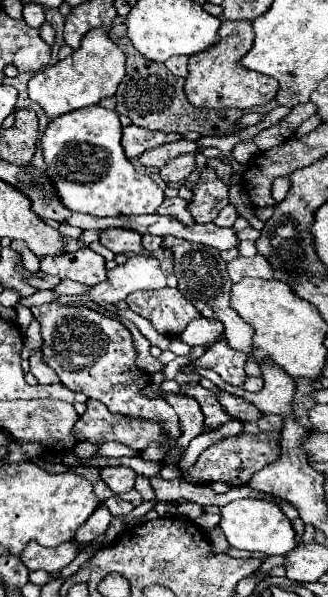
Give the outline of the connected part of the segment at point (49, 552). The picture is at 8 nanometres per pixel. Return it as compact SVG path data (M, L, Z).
M31 541L23 551L21 551L21 561L31 569L43 569L49 573L61 571L63 567L67 567L77 555L77 547L73 543L63 543L57 547L41 547L37 545L37 541Z

